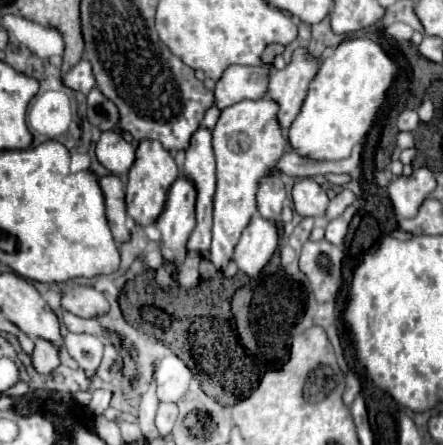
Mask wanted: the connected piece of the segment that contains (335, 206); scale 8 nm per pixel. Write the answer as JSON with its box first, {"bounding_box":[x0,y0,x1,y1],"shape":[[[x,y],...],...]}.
{"bounding_box":[324,190,356,220],"shape":[[[342,190],[334,200],[330,200],[330,204],[328,204],[326,212],[324,212],[324,218],[326,220],[338,218],[350,204],[356,204],[356,196],[350,190]]]}

